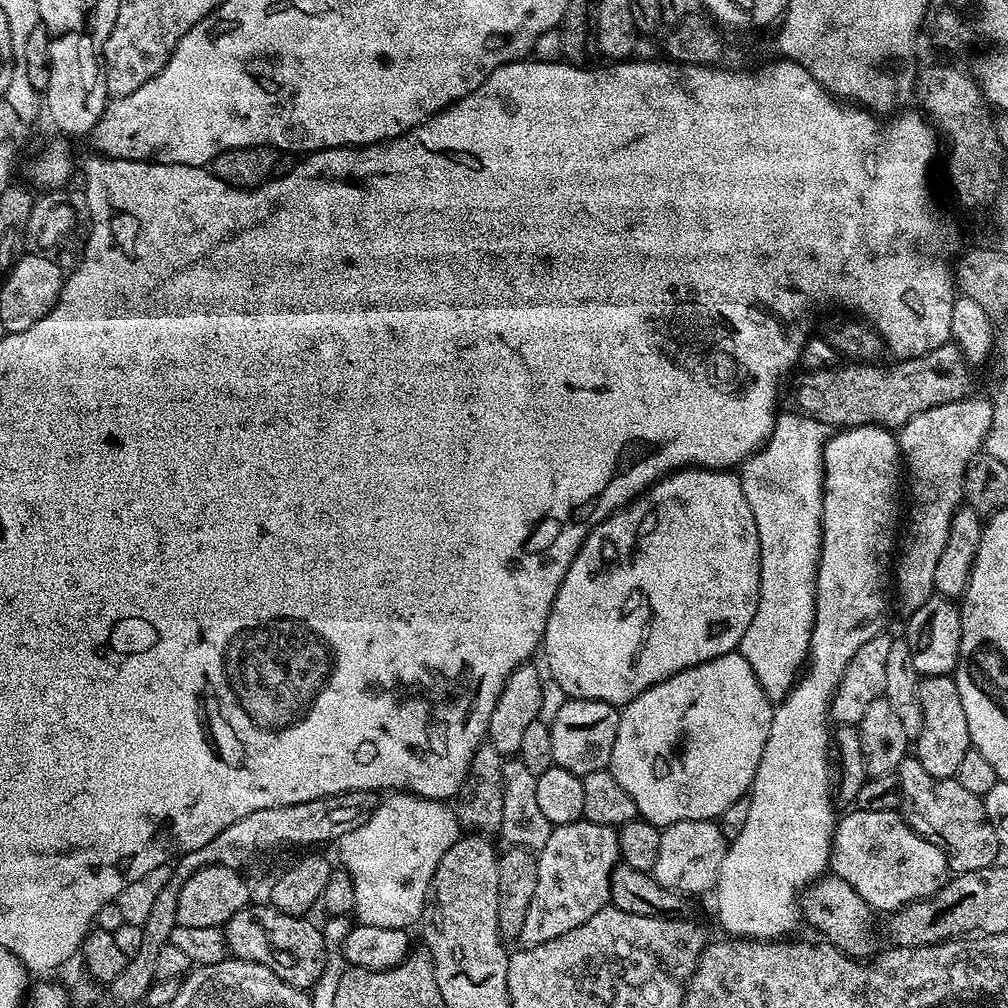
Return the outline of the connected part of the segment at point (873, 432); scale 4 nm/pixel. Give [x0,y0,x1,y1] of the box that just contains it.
[714,423,902,942]

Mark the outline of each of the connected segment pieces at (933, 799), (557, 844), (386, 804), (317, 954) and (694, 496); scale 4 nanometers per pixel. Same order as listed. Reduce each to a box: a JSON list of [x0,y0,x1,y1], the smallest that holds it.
[[894,754,1002,873],[519,818,621,946],[338,790,462,930],[223,902,328,990],[542,467,759,706]]

